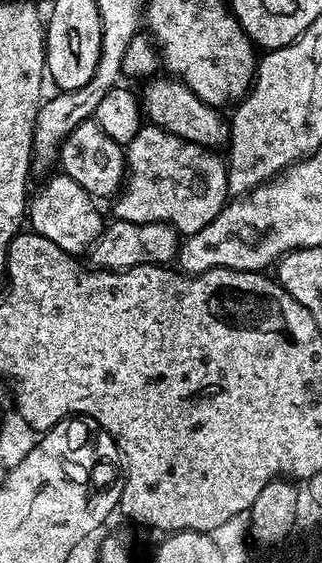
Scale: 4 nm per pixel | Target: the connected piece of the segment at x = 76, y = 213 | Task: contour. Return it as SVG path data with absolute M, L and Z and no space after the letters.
M56 172L39 190L39 195L29 202L29 226L34 233L45 236L45 240L53 240L57 248L72 256L86 255L94 246L105 229L103 214L98 210L96 199L92 198L77 180L68 174Z

